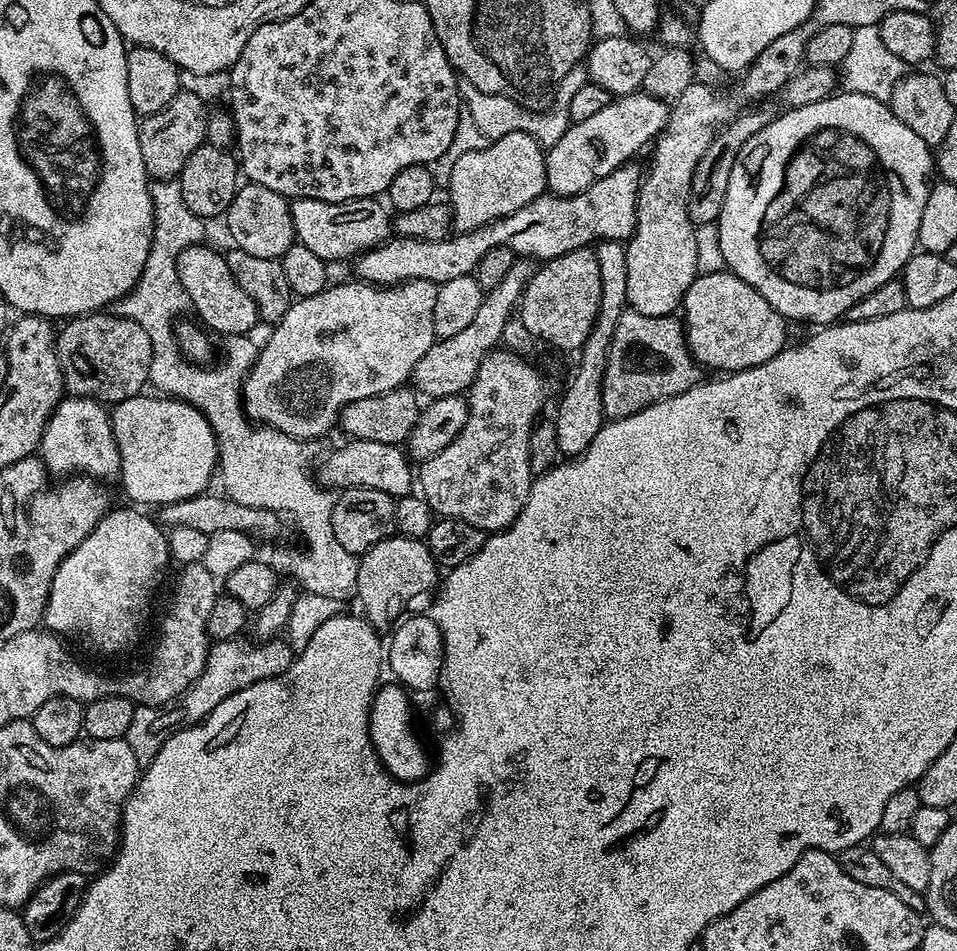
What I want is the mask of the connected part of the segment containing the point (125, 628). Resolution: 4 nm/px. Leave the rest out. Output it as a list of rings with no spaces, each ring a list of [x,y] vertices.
[[[127,507],[109,510],[90,535],[58,566],[44,607],[42,624],[47,631],[61,638],[73,636],[76,640],[85,640],[100,652],[124,652],[139,638],[148,620],[152,595],[170,565],[170,555],[165,529],[151,515],[143,516],[140,513],[143,511]]]

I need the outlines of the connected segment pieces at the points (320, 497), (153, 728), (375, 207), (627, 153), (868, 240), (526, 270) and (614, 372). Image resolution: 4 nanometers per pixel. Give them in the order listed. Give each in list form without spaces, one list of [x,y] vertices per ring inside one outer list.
[[[179,179],[152,180],[148,184],[148,198],[154,206],[154,234],[150,242],[150,254],[146,258],[146,266],[138,278],[138,282],[132,285],[129,292],[125,292],[122,299],[117,300],[114,312],[117,316],[132,319],[149,332],[150,343],[153,347],[153,362],[150,364],[148,384],[157,393],[163,394],[174,400],[184,400],[190,406],[194,406],[210,422],[210,426],[216,435],[216,447],[218,449],[218,480],[224,483],[223,495],[240,503],[242,506],[265,508],[268,511],[292,516],[300,536],[304,539],[304,552],[291,552],[284,548],[273,556],[267,557],[269,566],[281,573],[289,572],[291,579],[303,591],[310,594],[322,594],[323,597],[331,597],[351,601],[356,594],[358,586],[358,566],[360,561],[357,553],[344,549],[334,538],[334,526],[330,523],[332,511],[336,505],[336,496],[328,488],[321,486],[314,475],[314,464],[308,461],[308,452],[305,441],[296,440],[293,436],[282,434],[278,430],[267,426],[257,426],[244,410],[244,398],[242,389],[248,372],[254,366],[258,344],[252,338],[232,338],[227,341],[224,348],[224,360],[215,361],[216,368],[212,366],[197,366],[191,360],[185,360],[180,350],[177,329],[172,329],[172,323],[176,316],[189,311],[190,305],[186,290],[182,290],[182,282],[178,279],[178,254],[186,250],[186,246],[194,246],[201,243],[204,237],[205,221],[195,216],[186,206],[182,198],[182,186]]]
[[[264,638],[256,642],[260,644],[251,644],[244,639],[215,641],[208,650],[207,666],[202,670],[200,677],[180,695],[179,700],[163,706],[142,704],[136,707],[134,722],[130,722],[126,739],[130,750],[134,750],[134,758],[138,758],[140,765],[149,764],[163,744],[172,737],[172,733],[205,720],[214,710],[214,706],[218,706],[218,702],[230,698],[246,686],[254,686],[254,682],[274,678],[291,666],[294,651],[286,639]]]
[[[314,198],[293,199],[291,201],[292,221],[294,222],[296,239],[299,244],[307,246],[313,254],[318,254],[318,258],[322,258],[326,262],[348,259],[351,261],[389,239],[389,209],[383,203],[380,205],[380,202],[376,198],[343,200],[340,204]]]
[[[639,90],[628,96],[609,99],[604,109],[598,110],[598,114],[577,124],[571,123],[562,138],[547,149],[544,158],[547,191],[553,196],[573,196],[606,178],[606,174],[618,170],[618,166],[629,163],[664,131],[669,111],[665,101]]]
[[[837,91],[835,94],[807,104],[801,108],[788,108],[784,113],[773,115],[772,120],[762,130],[758,130],[738,150],[734,166],[730,170],[730,186],[726,190],[726,202],[722,202],[720,241],[722,258],[727,271],[732,272],[742,282],[754,286],[774,310],[785,321],[803,321],[808,326],[827,326],[847,317],[850,306],[858,298],[866,298],[870,290],[878,290],[882,282],[897,279],[903,273],[904,264],[918,248],[918,222],[922,222],[922,209],[926,207],[928,189],[934,180],[934,152],[906,122],[898,122],[891,107],[885,101],[868,97],[866,94]]]
[[[517,259],[514,266],[510,266],[510,274],[498,282],[498,286],[485,291],[482,306],[478,306],[478,315],[474,322],[445,340],[437,339],[435,344],[426,350],[423,358],[416,363],[410,384],[421,397],[437,400],[443,396],[459,396],[467,393],[468,387],[476,380],[478,366],[482,366],[485,358],[497,347],[496,344],[504,336],[508,328],[508,319],[513,319],[517,311],[520,296],[528,285],[528,279],[532,277],[533,265],[527,259]]]
[[[625,310],[622,318],[618,318],[618,326],[614,330],[614,338],[608,351],[608,365],[602,378],[602,406],[604,415],[609,421],[630,418],[630,414],[638,414],[646,406],[657,404],[659,400],[674,398],[695,384],[701,383],[701,365],[697,364],[684,339],[684,325],[675,315],[647,316],[631,310]]]

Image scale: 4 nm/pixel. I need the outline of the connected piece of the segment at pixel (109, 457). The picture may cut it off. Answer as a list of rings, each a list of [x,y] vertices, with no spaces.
[[[69,395],[60,401],[56,413],[48,420],[46,430],[40,439],[38,455],[44,462],[49,473],[64,472],[60,474],[83,474],[91,476],[101,482],[120,475],[120,455],[116,439],[112,433],[112,417],[109,409],[97,399],[88,399],[85,396]]]

